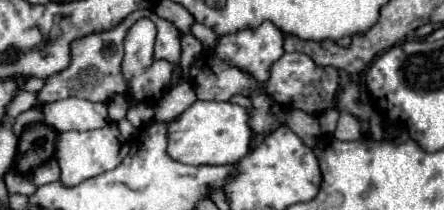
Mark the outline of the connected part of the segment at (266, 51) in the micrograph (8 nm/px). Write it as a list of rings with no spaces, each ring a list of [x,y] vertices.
[[[264,22],[256,30],[222,36],[214,54],[264,84],[270,78],[272,64],[284,54],[282,40],[284,34],[272,22]]]

